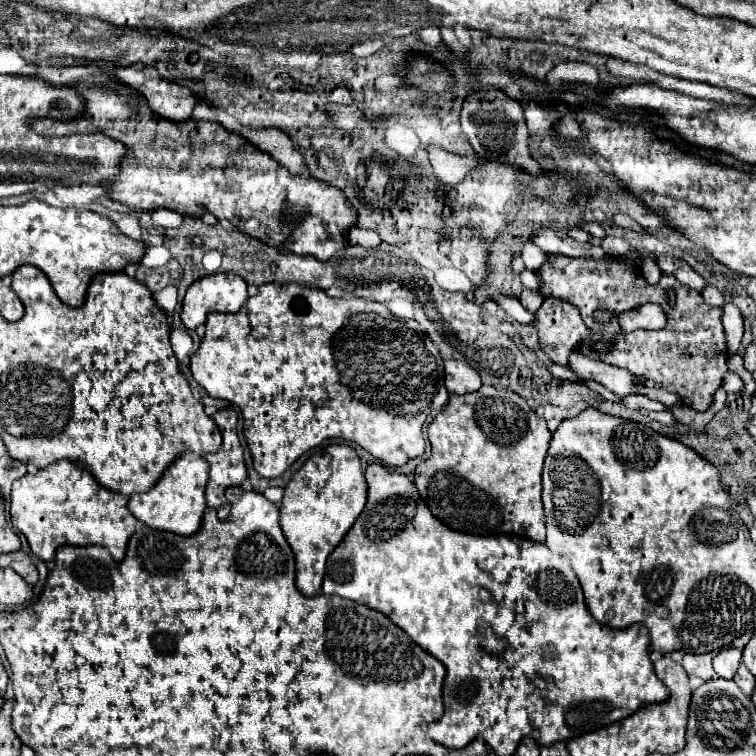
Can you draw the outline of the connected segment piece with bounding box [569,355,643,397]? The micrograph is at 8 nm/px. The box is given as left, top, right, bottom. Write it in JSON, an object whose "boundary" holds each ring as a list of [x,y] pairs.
{"boundary":[[[573,355],[569,367],[579,377],[593,379],[593,381],[601,383],[603,387],[611,389],[613,393],[617,393],[619,397],[639,395],[639,389],[643,387],[641,379],[633,379],[633,375],[629,375],[629,371],[613,367],[613,365],[603,363],[603,361],[595,361],[595,359],[583,357],[583,355],[581,355],[581,359],[579,359],[579,355]]]}

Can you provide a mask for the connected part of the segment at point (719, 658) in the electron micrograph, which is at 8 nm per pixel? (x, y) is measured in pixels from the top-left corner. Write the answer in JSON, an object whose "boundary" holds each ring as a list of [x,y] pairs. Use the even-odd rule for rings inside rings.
{"boundary":[[[723,649],[713,657],[713,669],[723,679],[733,679],[741,665],[741,649]]]}

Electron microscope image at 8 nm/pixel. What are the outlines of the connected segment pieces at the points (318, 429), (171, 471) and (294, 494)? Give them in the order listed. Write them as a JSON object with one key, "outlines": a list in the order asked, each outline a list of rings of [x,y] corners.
{"outlines":[[[[267,283],[259,287],[259,293],[249,297],[247,303],[237,313],[209,313],[207,315],[207,331],[205,337],[197,349],[197,353],[191,357],[191,373],[199,385],[211,395],[225,399],[241,409],[244,418],[244,436],[247,445],[253,455],[253,467],[261,477],[281,477],[305,451],[317,447],[325,439],[345,439],[361,445],[367,449],[375,459],[379,459],[383,465],[397,468],[405,465],[409,459],[417,458],[425,451],[425,441],[421,435],[421,427],[429,413],[435,409],[441,409],[445,405],[445,379],[443,379],[443,357],[439,353],[439,347],[427,347],[427,343],[433,343],[427,335],[427,327],[415,319],[415,307],[413,301],[407,297],[401,297],[401,309],[403,313],[393,315],[387,311],[385,305],[377,301],[367,301],[359,297],[351,299],[333,299],[325,291],[317,287],[305,287],[297,283],[287,285],[275,285]]],[[[187,451],[171,467],[165,469],[165,475],[151,491],[129,497],[129,511],[151,529],[171,531],[177,535],[195,535],[207,509],[205,503],[207,481],[209,481],[209,465],[197,453]]],[[[327,445],[321,453],[315,453],[287,483],[285,487],[285,497],[281,501],[281,527],[283,535],[287,537],[293,553],[295,553],[295,563],[297,563],[297,589],[307,595],[319,595],[321,593],[321,583],[325,575],[325,561],[329,553],[341,543],[349,527],[355,523],[359,513],[363,511],[367,503],[367,483],[363,477],[361,461],[351,445]]]]}

